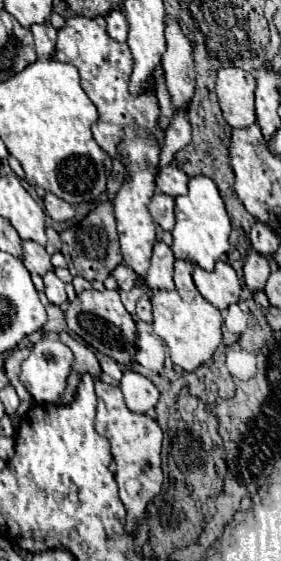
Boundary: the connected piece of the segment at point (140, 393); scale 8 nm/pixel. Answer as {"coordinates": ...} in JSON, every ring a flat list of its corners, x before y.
{"coordinates":[[127,370,123,374,121,392,125,396,125,406,131,412,139,414,147,414,149,410,153,410,159,400,159,390,153,386,153,382,133,370]]}

